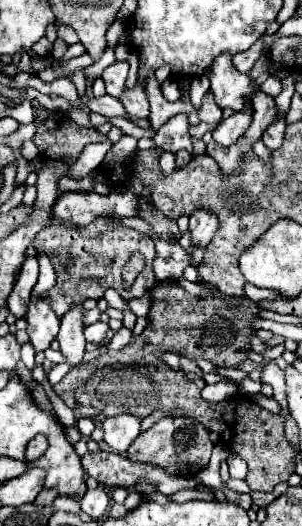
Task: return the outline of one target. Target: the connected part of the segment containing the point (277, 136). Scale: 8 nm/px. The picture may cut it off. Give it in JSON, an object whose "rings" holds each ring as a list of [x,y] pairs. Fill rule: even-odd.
{"rings":[[[278,120],[278,122],[272,122],[272,124],[264,130],[262,142],[264,142],[264,146],[266,146],[268,150],[276,150],[278,146],[282,144],[282,140],[284,140],[284,126],[286,126],[286,122],[284,122],[284,120]]]}

